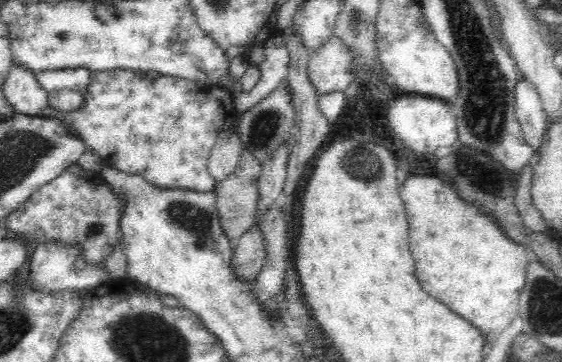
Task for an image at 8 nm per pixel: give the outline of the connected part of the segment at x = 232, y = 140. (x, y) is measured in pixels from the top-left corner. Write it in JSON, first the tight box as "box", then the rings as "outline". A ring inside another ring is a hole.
{"box":[207,131,241,182],"outline":[[[224,131],[218,135],[209,154],[207,162],[210,175],[216,182],[226,178],[237,165],[241,149],[241,141],[232,131]]]}

